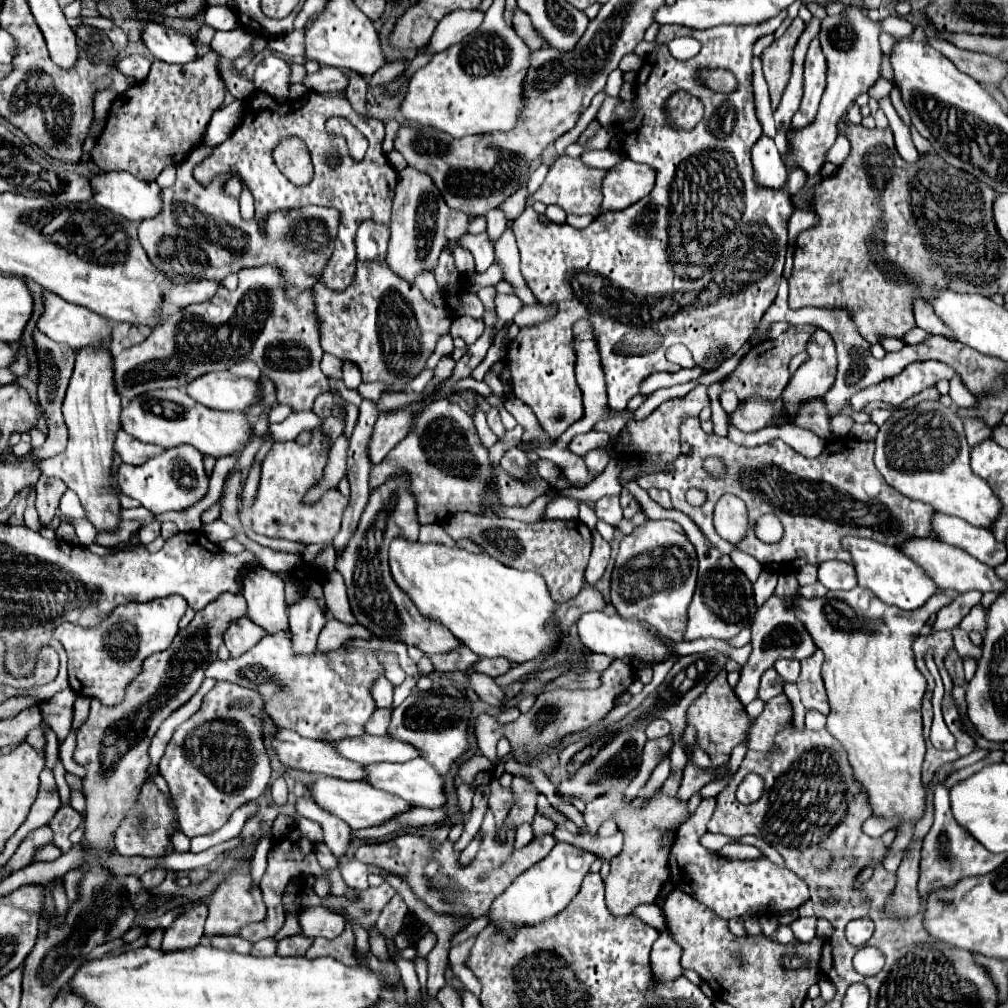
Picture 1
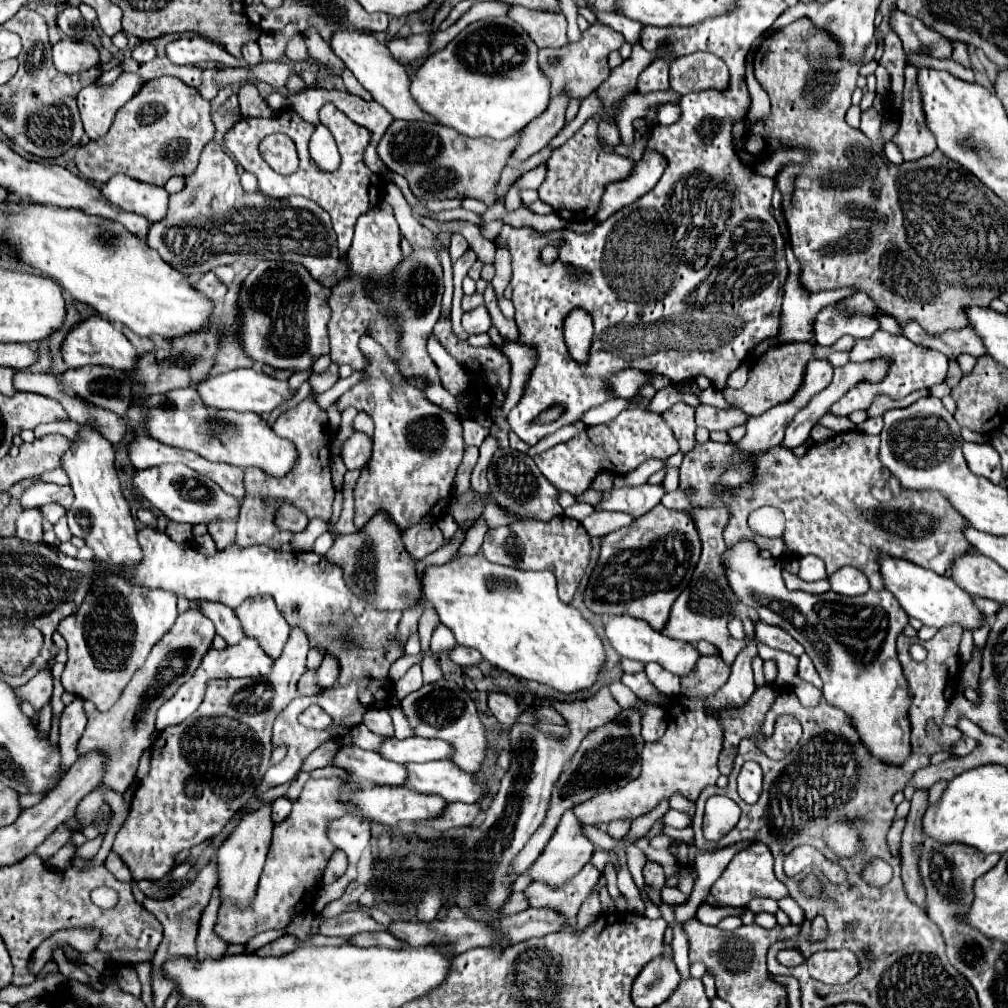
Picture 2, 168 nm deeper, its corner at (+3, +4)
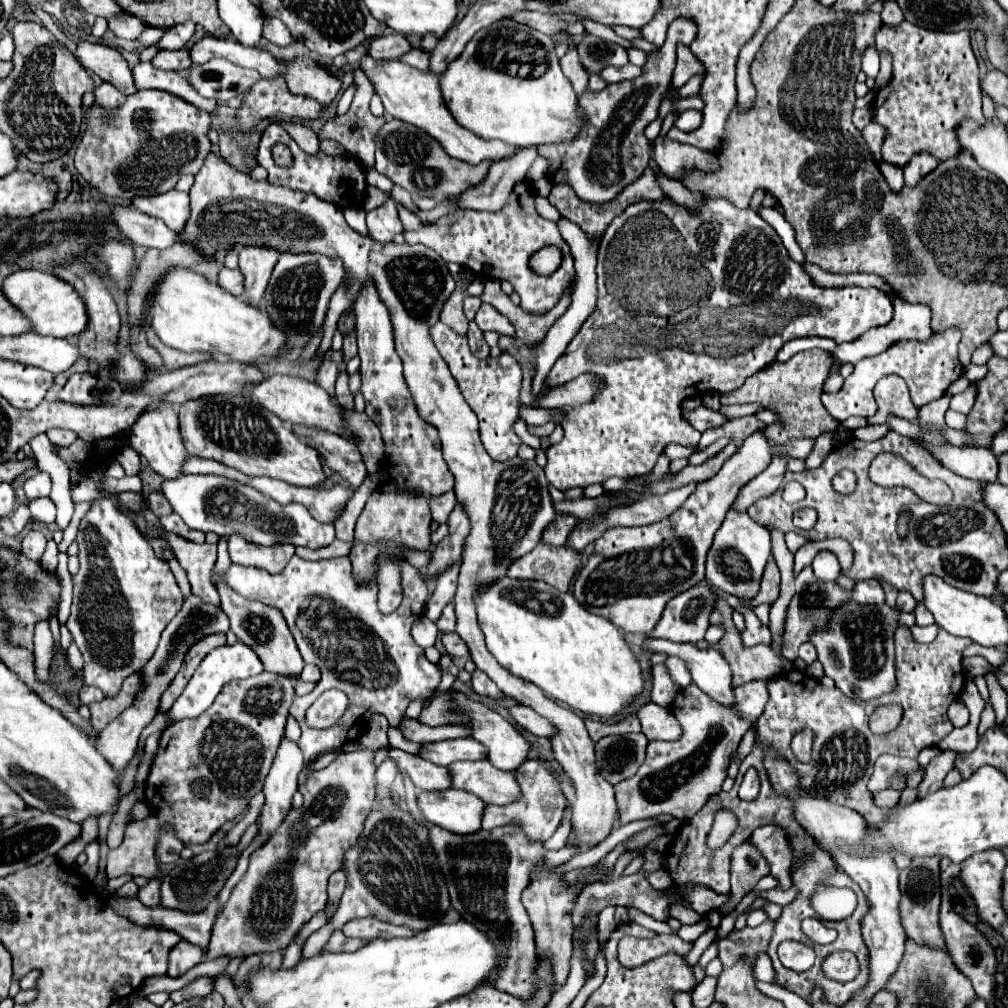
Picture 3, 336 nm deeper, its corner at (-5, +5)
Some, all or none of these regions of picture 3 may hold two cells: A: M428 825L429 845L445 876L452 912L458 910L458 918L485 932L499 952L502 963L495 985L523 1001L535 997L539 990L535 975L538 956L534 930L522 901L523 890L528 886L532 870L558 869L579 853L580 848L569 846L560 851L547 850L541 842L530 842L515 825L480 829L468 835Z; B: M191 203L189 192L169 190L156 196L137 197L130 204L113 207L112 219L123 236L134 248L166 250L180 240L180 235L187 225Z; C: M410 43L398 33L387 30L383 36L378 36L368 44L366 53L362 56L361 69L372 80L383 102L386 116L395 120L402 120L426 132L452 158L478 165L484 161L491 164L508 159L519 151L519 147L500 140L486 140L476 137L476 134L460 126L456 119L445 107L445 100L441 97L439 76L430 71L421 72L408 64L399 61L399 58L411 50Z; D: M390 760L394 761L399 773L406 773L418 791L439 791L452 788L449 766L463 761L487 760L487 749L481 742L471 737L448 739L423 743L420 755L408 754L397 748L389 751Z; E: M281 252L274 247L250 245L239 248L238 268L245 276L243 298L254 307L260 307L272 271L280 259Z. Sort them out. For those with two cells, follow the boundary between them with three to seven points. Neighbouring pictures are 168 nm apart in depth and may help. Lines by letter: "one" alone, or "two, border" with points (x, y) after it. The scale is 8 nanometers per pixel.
A: one
B: two, border (129, 204), (143, 213), (158, 217), (179, 236)
C: two, border (366, 53), (378, 59), (398, 59)
D: two, border (420, 756), (434, 762), (448, 767)
E: one

